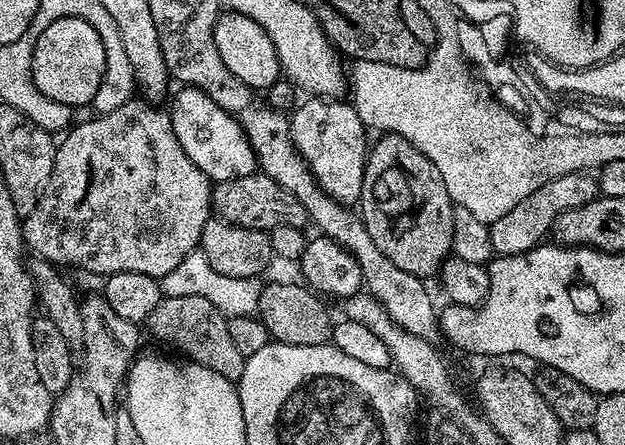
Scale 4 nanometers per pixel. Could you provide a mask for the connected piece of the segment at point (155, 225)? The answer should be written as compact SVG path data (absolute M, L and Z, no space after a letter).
M132 99L121 104L121 107L117 107L116 110L93 116L92 121L83 121L80 125L72 124L62 134L63 142L60 140L55 150L53 175L49 179L37 207L22 222L26 248L30 252L32 249L36 258L49 261L56 267L72 265L73 268L84 269L87 273L100 273L100 278L103 279L113 276L114 273L124 273L125 271L162 279L165 275L169 275L169 271L173 271L173 267L177 267L177 263L181 263L181 259L185 259L185 255L199 249L201 231L205 227L205 223L212 220L213 217L211 208L213 185L203 174L201 167L197 167L197 163L193 163L193 159L189 159L189 155L185 155L185 147L181 147L181 143L177 143L177 135L173 131L170 112L166 108L159 108L163 107L146 99Z

